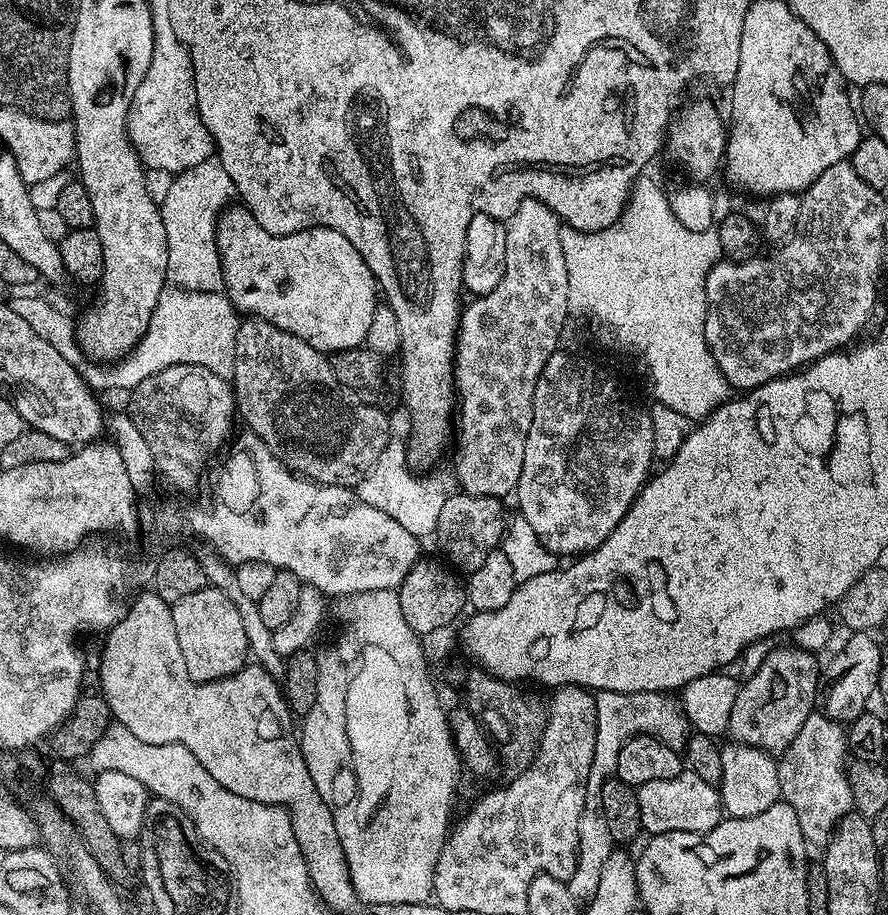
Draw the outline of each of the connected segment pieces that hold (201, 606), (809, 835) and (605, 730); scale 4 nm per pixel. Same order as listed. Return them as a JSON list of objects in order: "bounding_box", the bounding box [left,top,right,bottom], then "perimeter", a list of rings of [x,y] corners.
[{"bounding_box":[172,586,250,684],"perimeter":[[[209,586],[198,590],[198,594],[186,594],[186,598],[172,605],[174,634],[178,634],[178,647],[182,649],[182,659],[186,661],[186,670],[190,678],[197,680],[199,684],[232,676],[250,660],[248,628],[244,625],[244,616],[240,613],[239,606],[227,594],[228,592],[223,588]]]},{"bounding_box":[776,710,854,846],"perimeter":[[[814,710],[806,718],[806,722],[802,722],[802,730],[798,730],[794,742],[790,742],[788,749],[779,753],[778,756],[776,769],[780,783],[780,800],[789,804],[794,814],[798,814],[798,826],[802,826],[805,841],[812,846],[815,844],[827,845],[831,841],[832,833],[840,825],[841,818],[849,815],[854,808],[852,791],[846,775],[846,757],[849,755],[848,737],[845,729],[839,726],[841,727],[833,717],[823,711]]]},{"bounding_box":[587,691,690,790],"perimeter":[[[600,691],[595,693],[595,742],[594,759],[591,762],[590,774],[587,775],[587,784],[596,784],[596,788],[602,790],[610,777],[616,773],[618,753],[622,746],[632,736],[652,736],[662,742],[666,742],[675,748],[682,748],[687,743],[690,735],[690,725],[685,718],[684,709],[679,701],[669,693],[642,691],[642,692],[618,692]]]}]

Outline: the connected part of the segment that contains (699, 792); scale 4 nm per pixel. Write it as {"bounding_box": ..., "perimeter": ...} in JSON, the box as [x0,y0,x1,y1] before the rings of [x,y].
{"bounding_box":[636,770,722,832],"perimeter":[[[682,770],[674,778],[646,782],[636,788],[638,810],[642,810],[642,829],[657,832],[716,832],[722,824],[722,805],[717,785],[702,782],[698,774]]]}

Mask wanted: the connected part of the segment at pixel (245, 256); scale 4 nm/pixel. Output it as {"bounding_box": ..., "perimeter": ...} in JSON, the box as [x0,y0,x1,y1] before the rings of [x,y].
{"bounding_box":[216,206,378,354],"perimeter":[[[228,206],[221,213],[216,238],[224,279],[223,291],[237,313],[270,322],[325,354],[361,347],[374,318],[378,285],[370,267],[354,246],[338,234],[338,230],[329,228],[307,228],[296,236],[275,236],[270,234],[270,230],[262,230],[247,208],[234,207]]]}

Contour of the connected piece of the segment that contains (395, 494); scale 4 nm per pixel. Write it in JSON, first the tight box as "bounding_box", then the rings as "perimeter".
{"bounding_box":[358,439,445,530],"perimeter":[[[389,439],[388,445],[378,454],[378,462],[362,478],[358,486],[358,499],[396,517],[399,524],[417,526],[425,524],[428,530],[435,529],[438,514],[442,510],[445,489],[440,489],[436,480],[427,480],[424,476],[415,476],[413,465],[408,463],[408,449],[405,441]]]}

